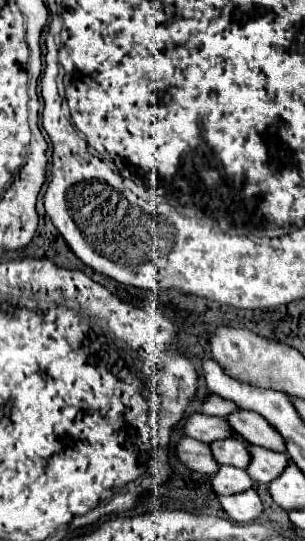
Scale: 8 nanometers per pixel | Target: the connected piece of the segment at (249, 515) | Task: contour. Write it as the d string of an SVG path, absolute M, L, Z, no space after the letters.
M249 489L245 493L223 497L219 495L219 503L225 509L225 513L235 519L237 523L251 523L257 521L263 515L263 503L255 489Z

